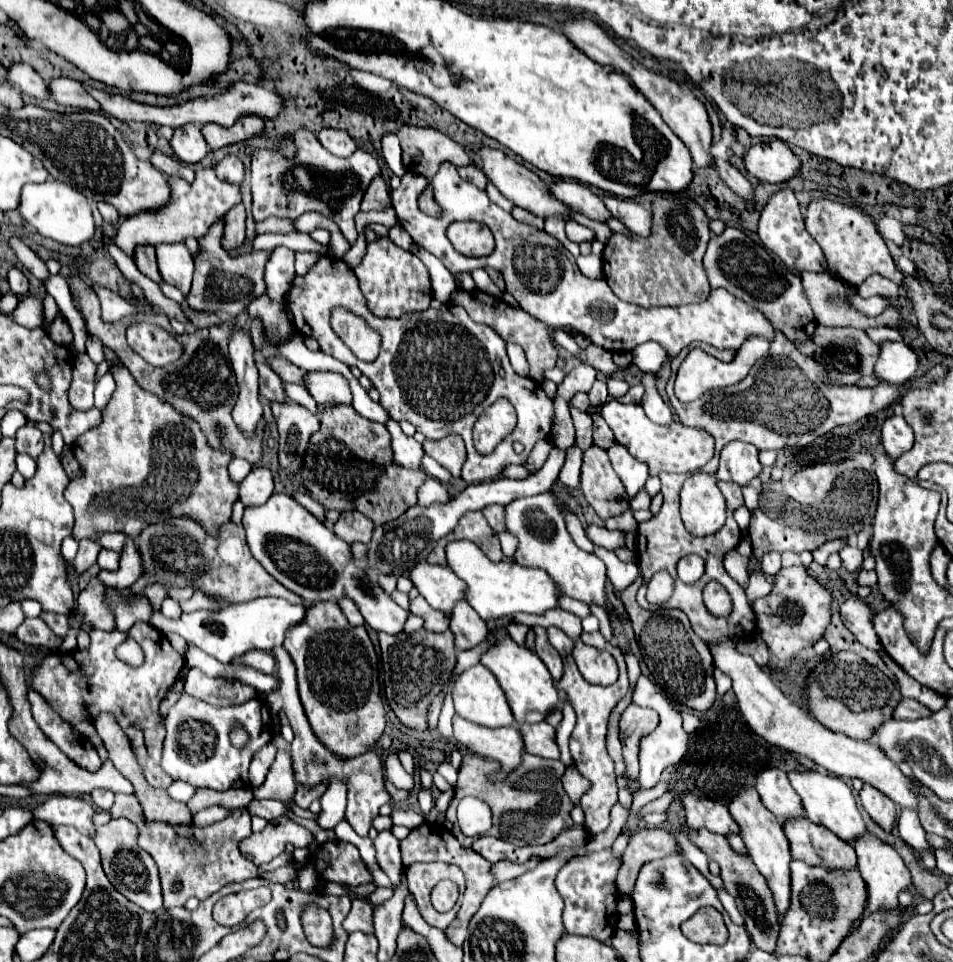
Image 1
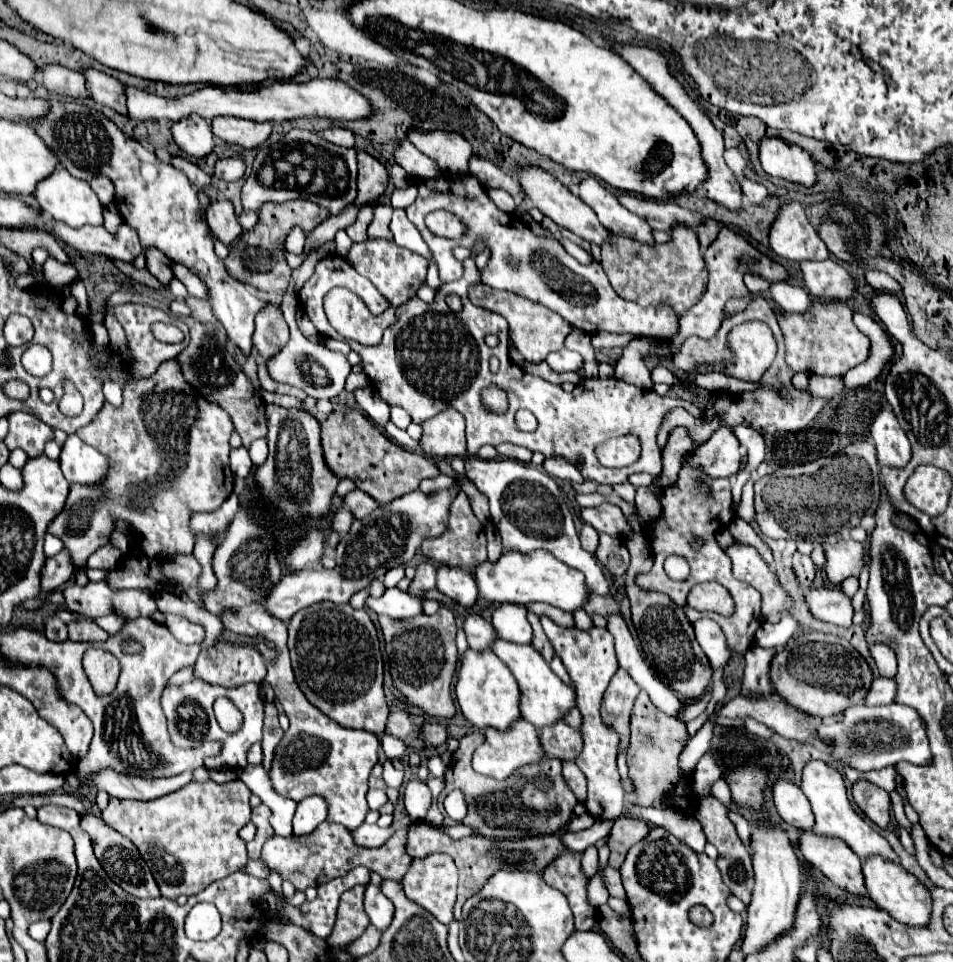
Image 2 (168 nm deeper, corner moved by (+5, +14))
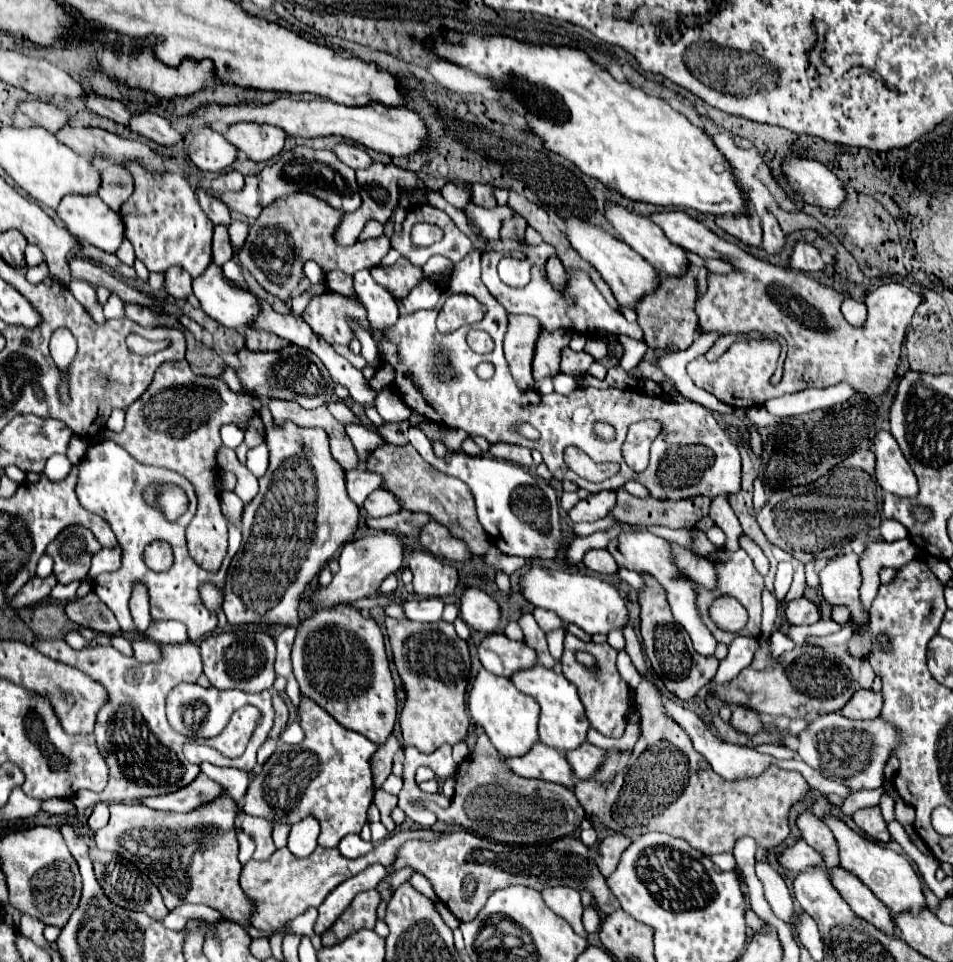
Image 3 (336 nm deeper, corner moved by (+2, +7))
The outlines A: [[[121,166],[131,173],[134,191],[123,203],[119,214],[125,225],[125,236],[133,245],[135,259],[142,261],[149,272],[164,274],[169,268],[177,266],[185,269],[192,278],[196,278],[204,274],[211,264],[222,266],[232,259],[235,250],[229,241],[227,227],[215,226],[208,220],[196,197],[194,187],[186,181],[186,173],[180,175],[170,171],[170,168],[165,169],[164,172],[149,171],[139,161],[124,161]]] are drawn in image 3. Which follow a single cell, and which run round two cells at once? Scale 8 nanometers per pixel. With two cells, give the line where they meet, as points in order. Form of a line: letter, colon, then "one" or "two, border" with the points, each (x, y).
A: two, border (215, 226), (212, 236), (212, 260), (214, 262)

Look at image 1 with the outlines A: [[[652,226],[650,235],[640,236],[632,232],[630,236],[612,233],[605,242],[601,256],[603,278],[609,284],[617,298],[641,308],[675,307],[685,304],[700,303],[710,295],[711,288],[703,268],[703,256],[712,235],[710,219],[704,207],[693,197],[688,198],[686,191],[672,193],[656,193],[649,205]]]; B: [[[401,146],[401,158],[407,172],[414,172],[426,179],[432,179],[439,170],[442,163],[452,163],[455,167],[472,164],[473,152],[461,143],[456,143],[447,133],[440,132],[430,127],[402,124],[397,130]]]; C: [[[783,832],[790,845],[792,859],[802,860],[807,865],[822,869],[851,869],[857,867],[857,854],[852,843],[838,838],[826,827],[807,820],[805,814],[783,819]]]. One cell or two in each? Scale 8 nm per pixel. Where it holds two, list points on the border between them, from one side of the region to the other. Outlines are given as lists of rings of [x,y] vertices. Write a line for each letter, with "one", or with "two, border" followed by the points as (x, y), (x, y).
A: one
B: one
C: one

